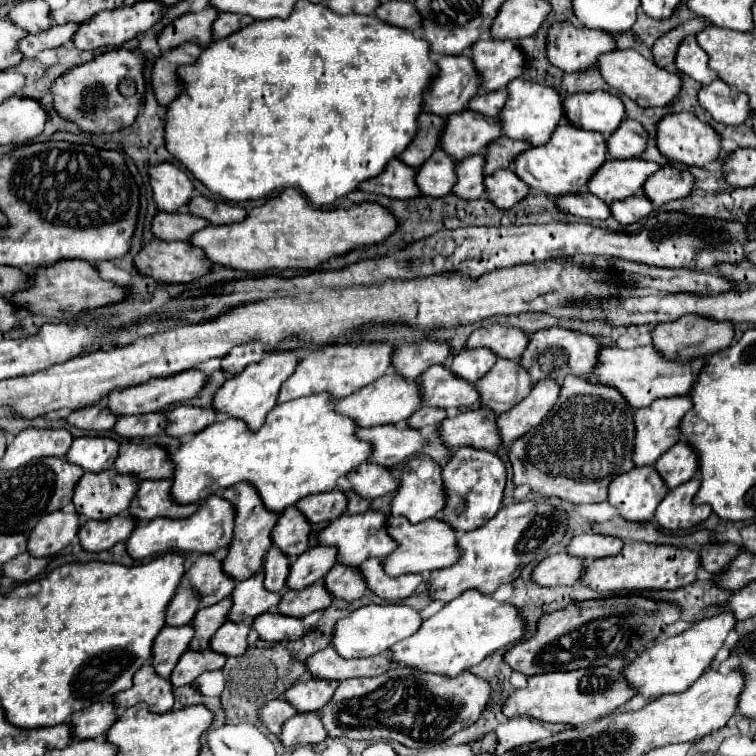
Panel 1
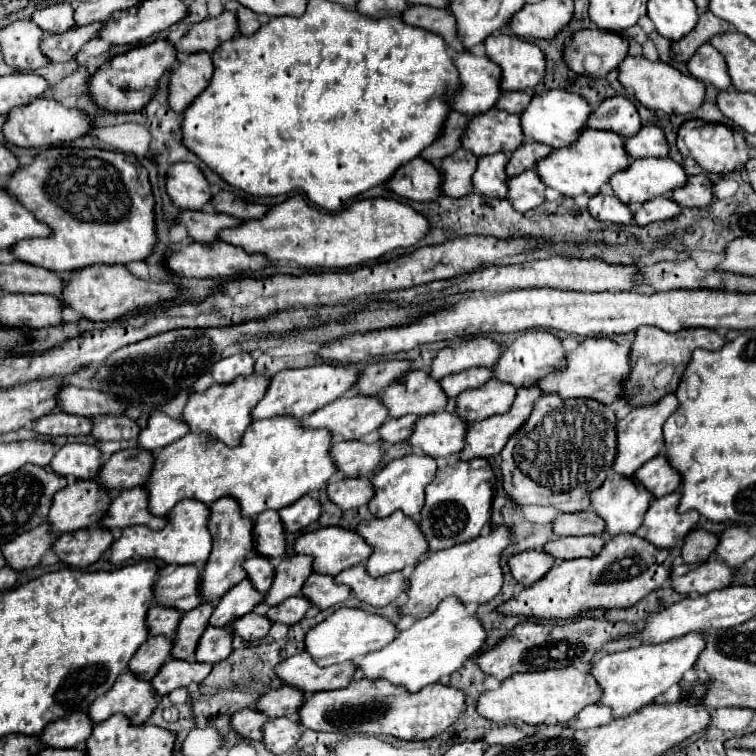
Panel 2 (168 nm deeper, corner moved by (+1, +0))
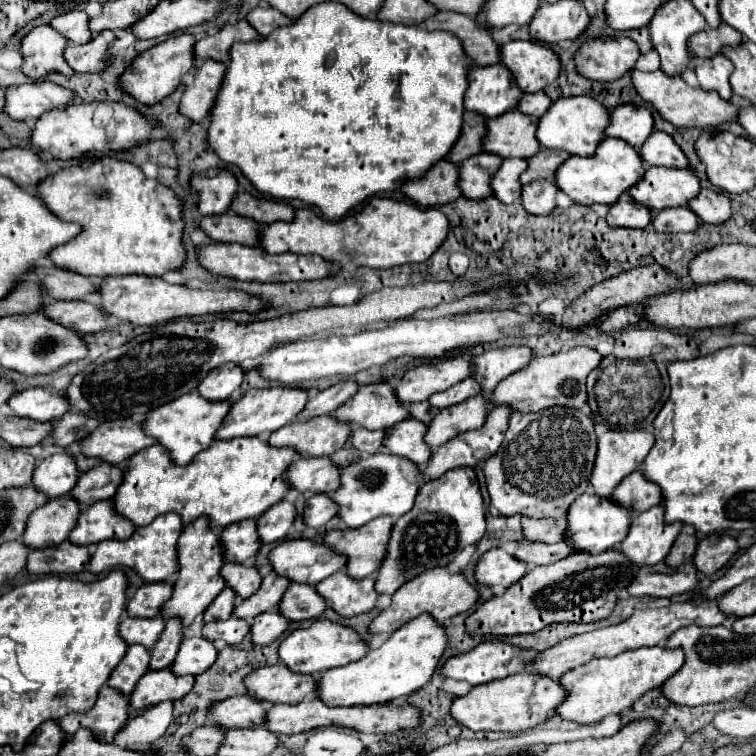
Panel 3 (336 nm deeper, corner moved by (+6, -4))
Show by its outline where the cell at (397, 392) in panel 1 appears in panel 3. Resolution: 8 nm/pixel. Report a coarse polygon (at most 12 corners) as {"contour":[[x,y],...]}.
{"contour":[[330,415],[292,421],[268,445],[292,447],[302,457],[342,449],[350,427]]}

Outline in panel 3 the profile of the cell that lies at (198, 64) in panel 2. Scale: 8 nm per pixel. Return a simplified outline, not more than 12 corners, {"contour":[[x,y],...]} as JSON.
{"contour":[[204,61],[186,87],[180,113],[202,123],[210,117],[226,65]]}

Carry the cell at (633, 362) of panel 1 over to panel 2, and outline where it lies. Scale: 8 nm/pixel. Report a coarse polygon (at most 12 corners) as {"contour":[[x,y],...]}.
{"contour":[[589,337],[543,393],[611,405],[631,375],[631,345]]}

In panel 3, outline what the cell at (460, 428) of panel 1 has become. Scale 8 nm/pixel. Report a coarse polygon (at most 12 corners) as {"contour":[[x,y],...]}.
{"contour":[[404,419],[386,431],[384,447],[424,465],[426,425]]}

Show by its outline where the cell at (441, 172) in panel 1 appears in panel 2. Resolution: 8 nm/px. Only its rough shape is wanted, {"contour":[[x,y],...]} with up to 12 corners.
{"contour":[[465,149],[443,157],[441,193],[471,193],[477,159]]}

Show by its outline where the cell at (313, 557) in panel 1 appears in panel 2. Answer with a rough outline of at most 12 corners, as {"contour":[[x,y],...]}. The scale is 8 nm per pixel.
{"contour":[[293,555],[279,563],[265,603],[301,593],[313,573],[313,557]]}

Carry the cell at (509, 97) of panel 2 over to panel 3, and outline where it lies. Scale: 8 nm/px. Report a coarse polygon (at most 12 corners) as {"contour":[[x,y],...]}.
{"contour":[[526,93],[518,111],[542,117],[552,105],[544,93]]}

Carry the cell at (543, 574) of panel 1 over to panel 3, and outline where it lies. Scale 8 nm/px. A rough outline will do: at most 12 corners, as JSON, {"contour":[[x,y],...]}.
{"contour":[[504,549],[478,559],[478,585],[510,587],[526,563]]}

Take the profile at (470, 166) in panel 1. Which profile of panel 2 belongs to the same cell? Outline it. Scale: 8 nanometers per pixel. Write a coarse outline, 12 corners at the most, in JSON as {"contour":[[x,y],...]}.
{"contour":[[505,153],[479,157],[473,189],[507,197]]}

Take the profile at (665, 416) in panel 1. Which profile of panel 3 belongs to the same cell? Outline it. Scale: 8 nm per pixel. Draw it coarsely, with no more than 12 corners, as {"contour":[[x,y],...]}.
{"contour":[[606,431],[590,487],[608,497],[642,465],[652,431]]}

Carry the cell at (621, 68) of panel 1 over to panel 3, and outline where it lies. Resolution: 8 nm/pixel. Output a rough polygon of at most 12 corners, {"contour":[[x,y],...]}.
{"contour":[[632,69],[644,101],[674,127],[736,121],[738,107],[662,71]]}

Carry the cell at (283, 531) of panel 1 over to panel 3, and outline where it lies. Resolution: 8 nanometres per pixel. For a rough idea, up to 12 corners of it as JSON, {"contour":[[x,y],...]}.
{"contour":[[256,521],[220,533],[224,559],[250,565],[260,547]]}

